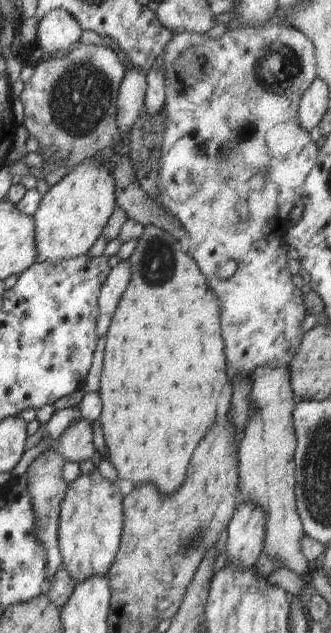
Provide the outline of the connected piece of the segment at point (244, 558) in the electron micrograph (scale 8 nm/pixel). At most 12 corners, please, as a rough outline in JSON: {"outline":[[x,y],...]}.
{"outline":[[240,500],[229,520],[228,563],[254,567],[265,548],[265,512]]}

